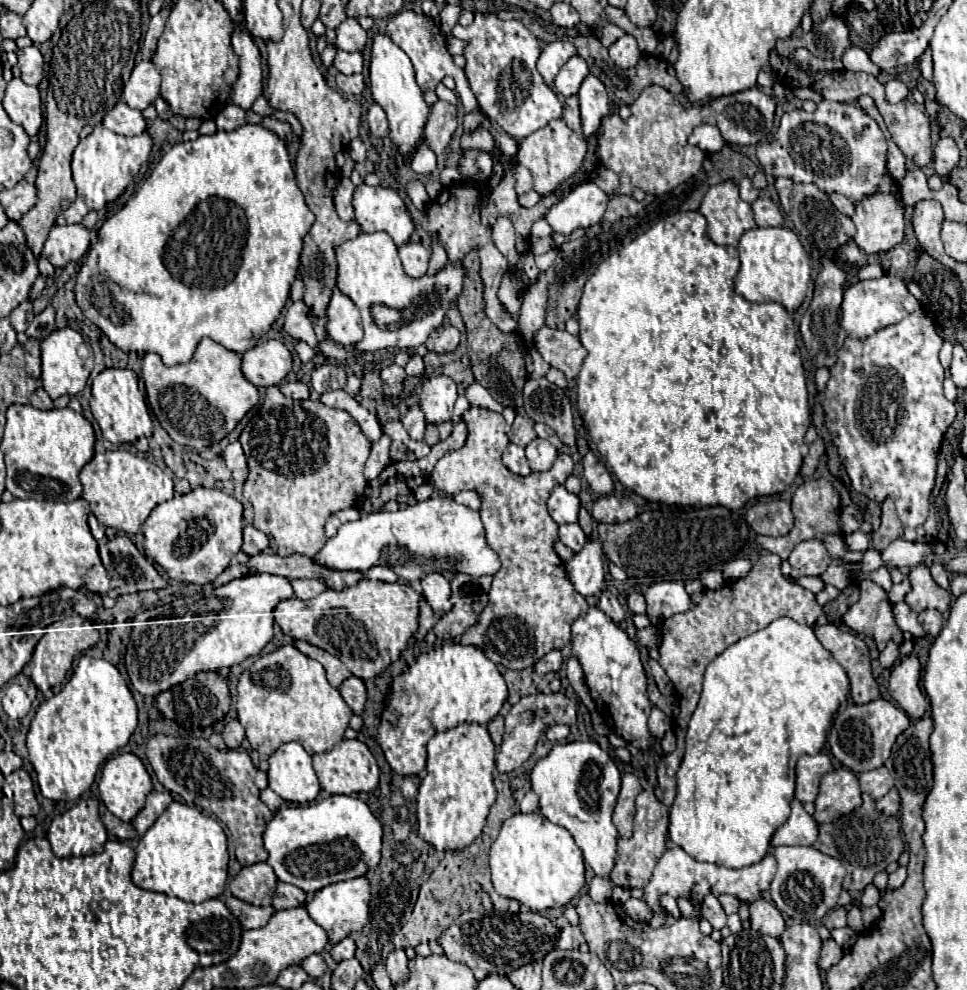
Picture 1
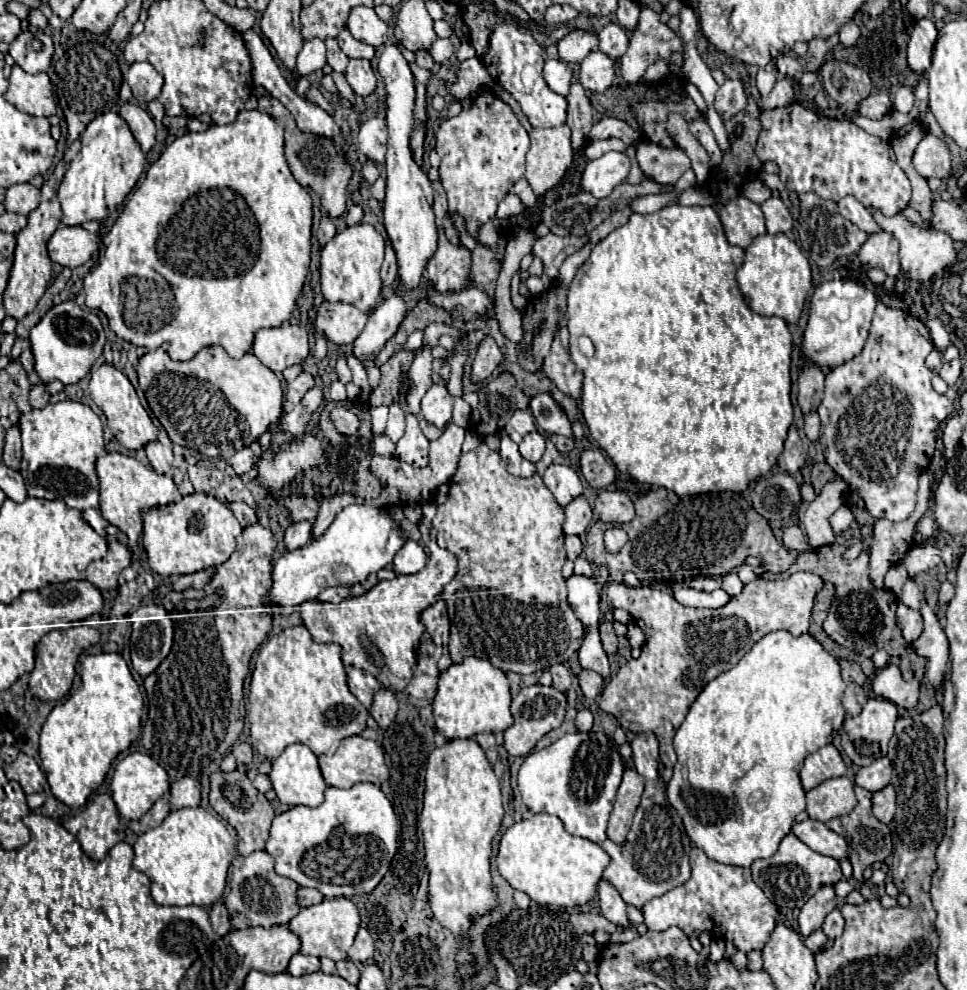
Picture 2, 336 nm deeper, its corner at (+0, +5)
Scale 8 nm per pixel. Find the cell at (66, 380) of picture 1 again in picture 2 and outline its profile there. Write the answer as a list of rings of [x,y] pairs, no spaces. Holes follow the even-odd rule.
[[[74,301],[54,305],[36,327],[30,331],[32,353],[36,359],[36,373],[44,383],[62,381],[64,385],[78,383],[90,372],[92,363],[102,355],[104,329],[96,313],[80,309]]]

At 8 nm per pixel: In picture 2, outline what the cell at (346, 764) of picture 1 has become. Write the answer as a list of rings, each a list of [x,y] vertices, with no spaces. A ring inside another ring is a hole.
[[[346,737],[340,741],[336,753],[332,755],[320,755],[318,757],[320,763],[320,771],[324,775],[324,781],[332,787],[340,787],[340,789],[348,789],[354,783],[360,781],[368,781],[368,783],[384,783],[390,777],[390,771],[386,767],[384,761],[384,751],[376,741],[364,739],[364,737]]]

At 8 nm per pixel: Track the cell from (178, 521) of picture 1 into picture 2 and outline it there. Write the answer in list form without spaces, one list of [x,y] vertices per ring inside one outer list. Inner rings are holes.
[[[192,493],[178,503],[154,507],[144,515],[142,545],[148,555],[148,565],[158,575],[188,575],[208,567],[218,567],[236,549],[236,537],[242,533],[234,513],[212,495]]]

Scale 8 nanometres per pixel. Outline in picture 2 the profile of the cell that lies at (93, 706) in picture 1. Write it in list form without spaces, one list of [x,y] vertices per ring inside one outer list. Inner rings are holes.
[[[100,653],[84,655],[80,659],[82,685],[74,695],[70,695],[62,705],[56,705],[46,717],[40,733],[40,761],[42,771],[48,777],[52,795],[68,807],[82,807],[88,795],[104,781],[112,761],[118,753],[126,751],[132,741],[140,735],[140,717],[144,709],[144,699],[138,683],[134,681],[126,661],[120,653]]]

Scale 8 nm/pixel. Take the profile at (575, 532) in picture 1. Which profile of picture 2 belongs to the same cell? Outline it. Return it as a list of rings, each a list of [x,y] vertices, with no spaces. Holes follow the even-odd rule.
[[[584,497],[574,499],[570,505],[566,505],[566,521],[564,521],[564,533],[566,535],[584,535],[586,527],[592,521],[592,509]]]

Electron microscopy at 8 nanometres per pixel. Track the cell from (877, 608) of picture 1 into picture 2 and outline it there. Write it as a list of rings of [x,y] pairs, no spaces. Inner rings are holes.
[[[832,543],[812,551],[804,551],[796,559],[796,571],[816,573],[822,581],[830,581],[836,587],[836,599],[830,607],[830,613],[824,621],[824,631],[836,643],[854,649],[866,657],[872,657],[876,649],[886,649],[892,657],[902,657],[904,653],[912,653],[906,647],[906,641],[896,623],[896,607],[898,599],[892,591],[876,589],[868,577],[868,553],[862,551],[854,561],[846,561],[846,545]]]

